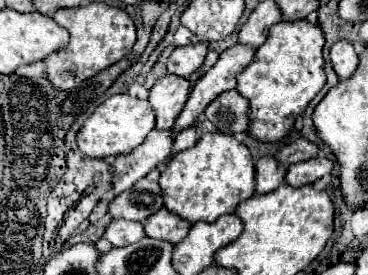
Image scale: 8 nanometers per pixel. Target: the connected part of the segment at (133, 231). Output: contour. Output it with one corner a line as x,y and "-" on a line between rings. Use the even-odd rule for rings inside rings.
114,219
108,227
104,237
114,245
114,247
124,247
140,241
144,237
144,225
128,219

